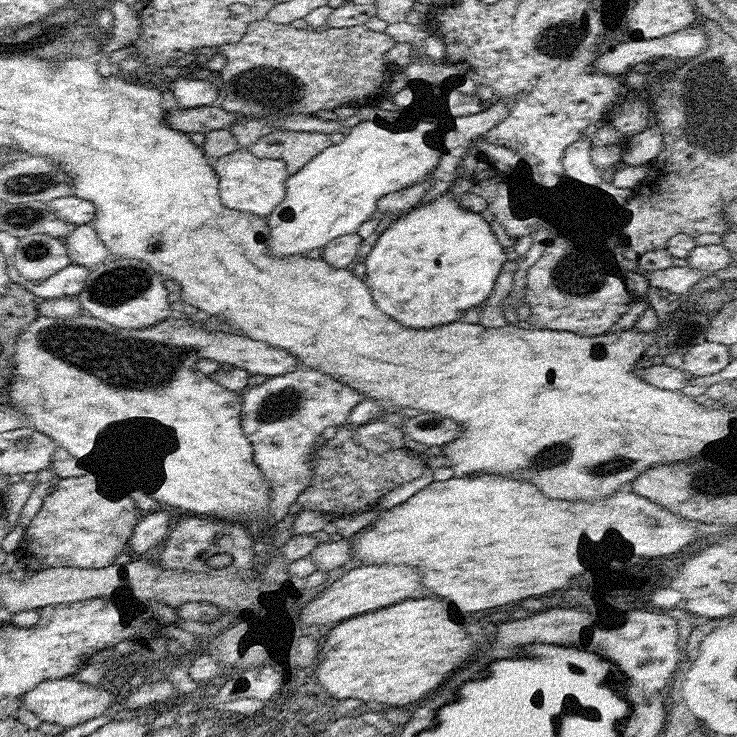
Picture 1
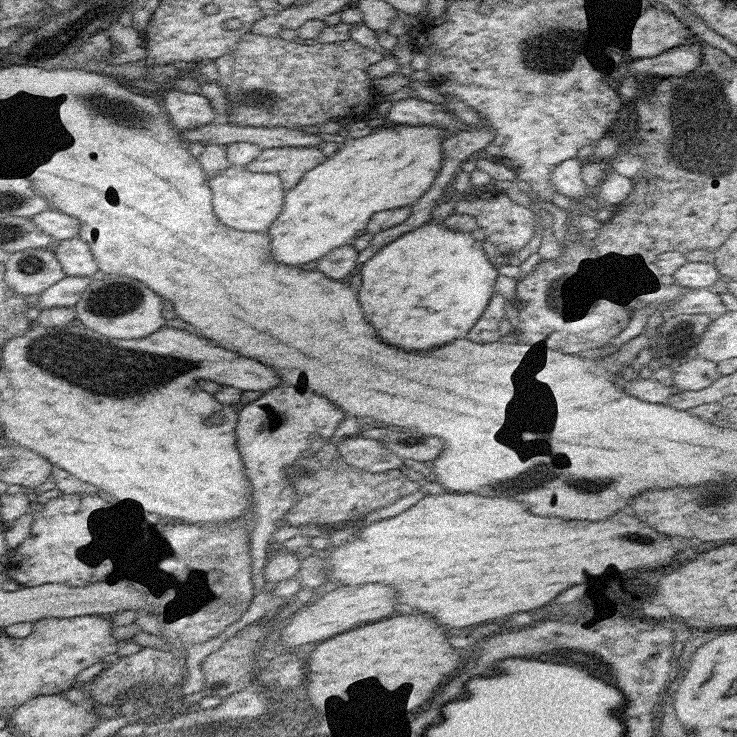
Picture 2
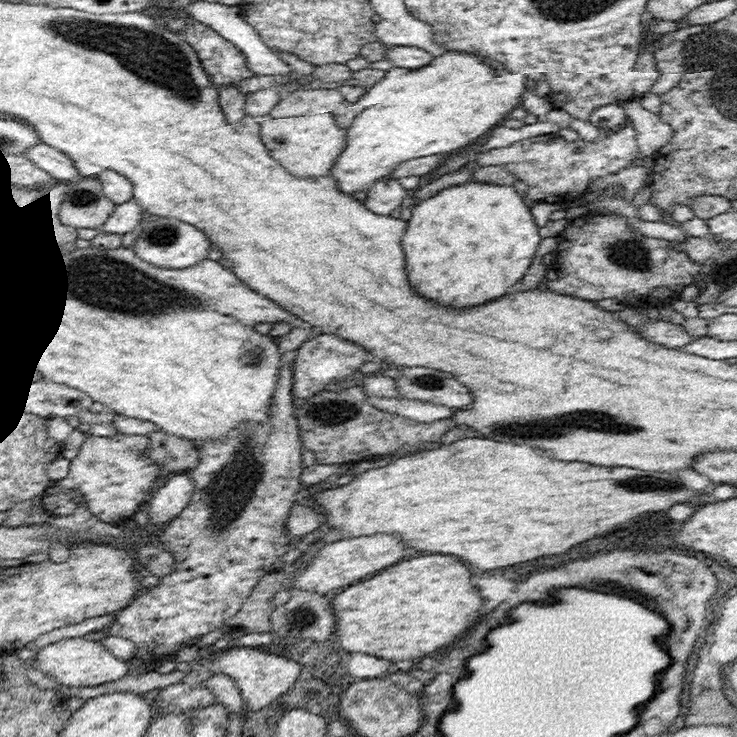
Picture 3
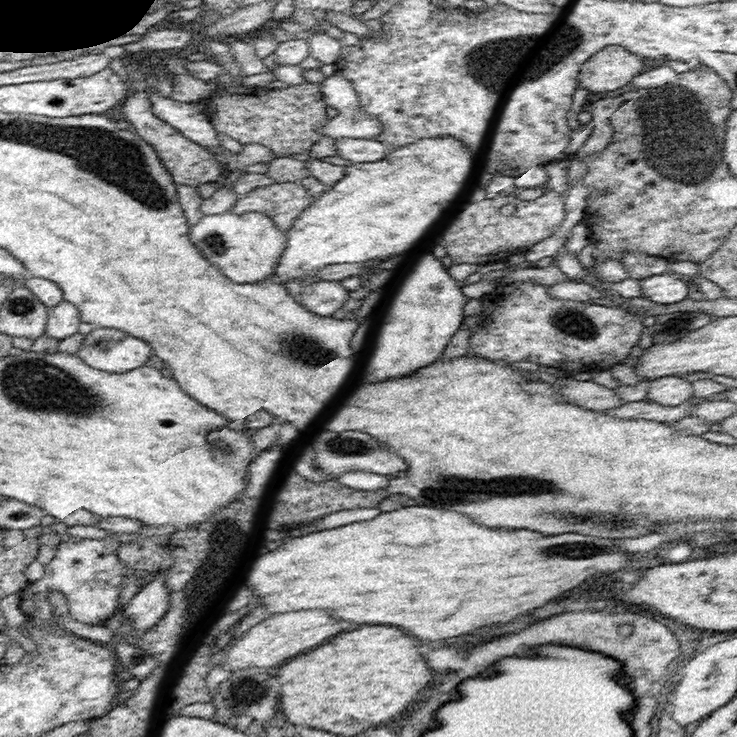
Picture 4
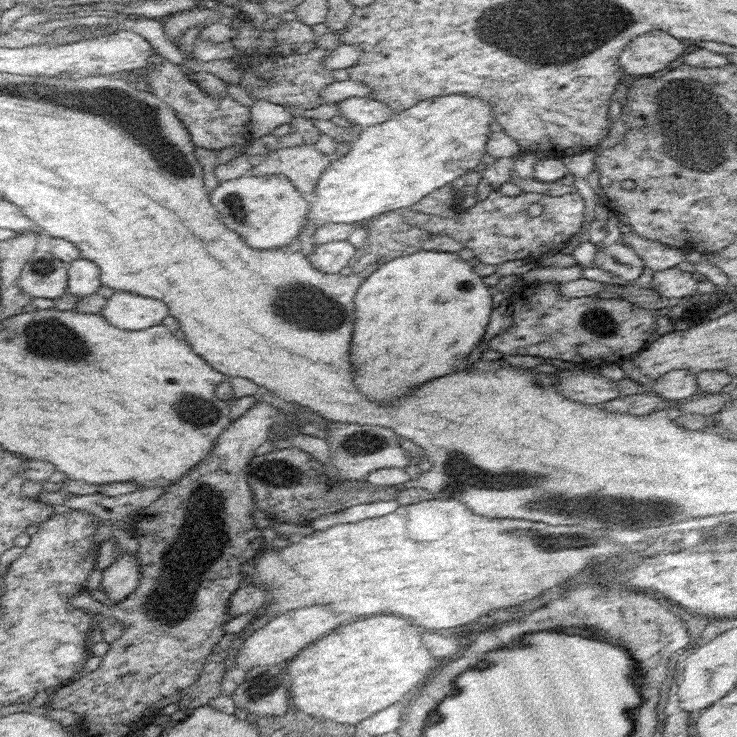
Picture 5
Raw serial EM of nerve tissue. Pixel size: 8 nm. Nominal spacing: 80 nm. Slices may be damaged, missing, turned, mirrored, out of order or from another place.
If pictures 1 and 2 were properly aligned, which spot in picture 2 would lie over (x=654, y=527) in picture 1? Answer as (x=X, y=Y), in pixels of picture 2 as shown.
(x=647, y=542)

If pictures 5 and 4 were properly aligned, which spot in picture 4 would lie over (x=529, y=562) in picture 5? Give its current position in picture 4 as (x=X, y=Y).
(x=520, y=573)

